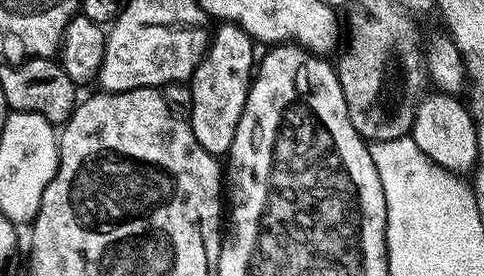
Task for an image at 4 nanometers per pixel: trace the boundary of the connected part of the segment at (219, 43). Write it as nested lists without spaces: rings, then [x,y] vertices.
[[[220,24],[217,27],[211,35],[203,60],[190,79],[190,125],[194,140],[198,140],[198,144],[202,144],[206,152],[224,156],[234,144],[234,132],[238,128],[238,120],[242,120],[242,112],[248,99],[248,87],[254,81],[254,63],[258,53],[256,54],[254,40],[242,27],[231,24]]]

